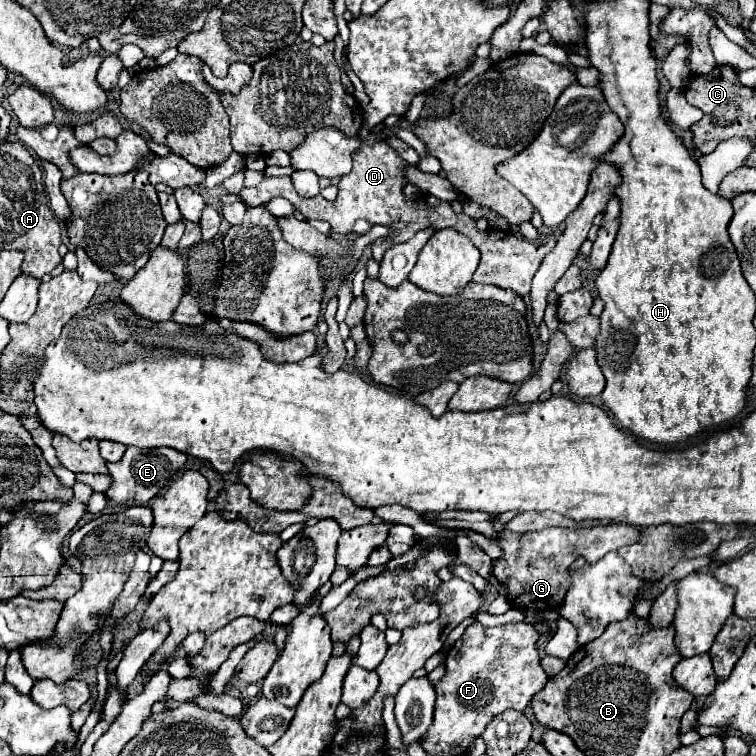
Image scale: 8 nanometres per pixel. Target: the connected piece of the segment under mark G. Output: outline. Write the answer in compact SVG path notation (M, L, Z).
M605 525L605 527L587 527L587 529L565 529L565 527L549 527L539 533L515 533L509 529L503 529L499 535L499 547L503 549L503 555L493 561L493 575L495 579L507 589L507 599L513 607L519 607L521 599L521 609L533 609L533 611L549 611L557 609L569 589L569 565L577 559L583 557L587 563L599 561L605 553L617 551L623 545L631 545L639 539L639 531L627 525Z

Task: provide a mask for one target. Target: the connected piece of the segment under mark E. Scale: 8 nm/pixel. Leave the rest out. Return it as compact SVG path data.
M127 447L123 459L119 463L107 463L109 475L113 477L113 485L107 491L107 497L115 503L133 503L133 505L145 505L149 503L185 465L187 455L181 451L171 451L169 447L143 451L137 447Z

